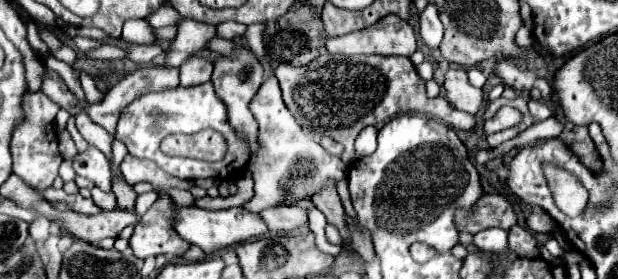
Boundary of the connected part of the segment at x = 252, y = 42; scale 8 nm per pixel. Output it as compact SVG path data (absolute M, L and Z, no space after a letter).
M248 25L248 31L244 35L246 39L246 45L254 51L254 55L258 57L258 61L268 69L268 65L264 63L264 47L262 47L262 31L264 31L264 25Z

